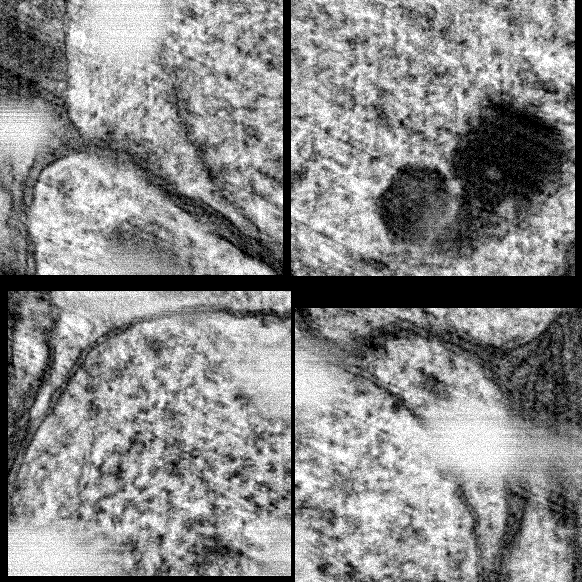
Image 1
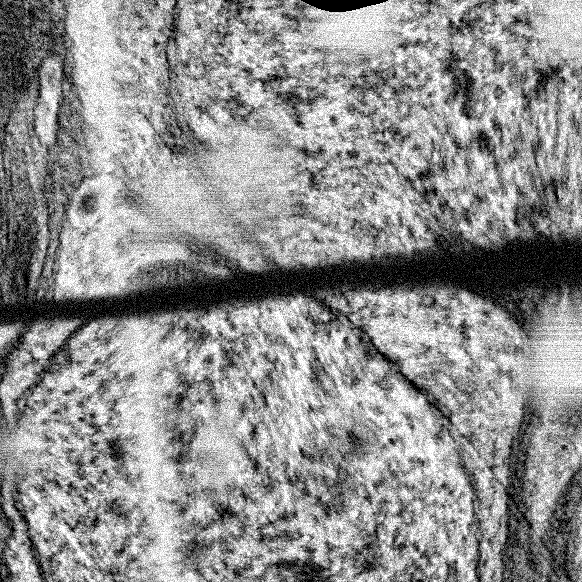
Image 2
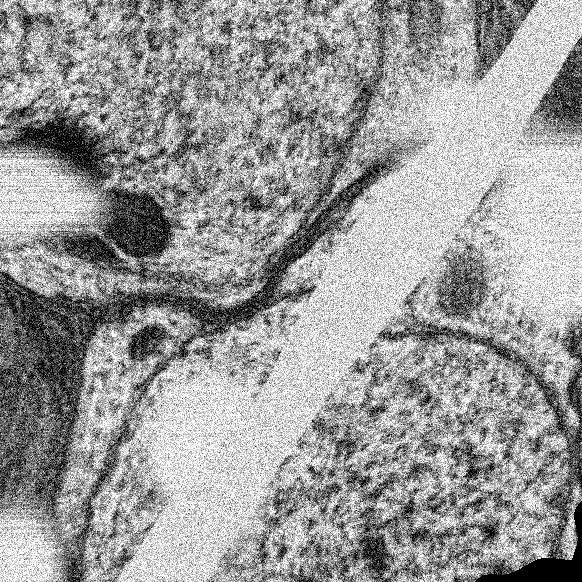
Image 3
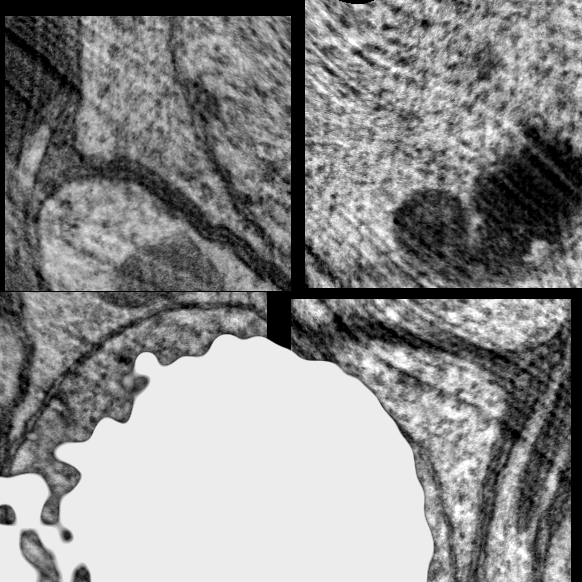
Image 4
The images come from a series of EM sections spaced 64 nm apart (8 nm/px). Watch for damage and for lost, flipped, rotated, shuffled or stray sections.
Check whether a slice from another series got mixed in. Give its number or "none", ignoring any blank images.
none

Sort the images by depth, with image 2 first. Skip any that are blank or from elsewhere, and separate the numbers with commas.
2, 4, 1, 3

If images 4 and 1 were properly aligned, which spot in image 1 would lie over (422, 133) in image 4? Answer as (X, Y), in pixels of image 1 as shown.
(401, 98)

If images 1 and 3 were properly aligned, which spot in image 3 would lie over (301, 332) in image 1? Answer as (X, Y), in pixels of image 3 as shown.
(271, 292)

